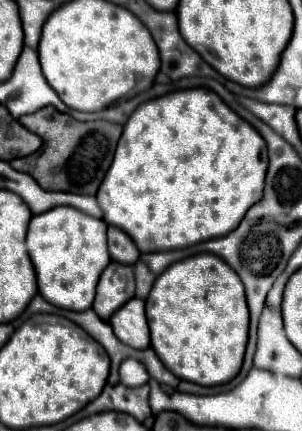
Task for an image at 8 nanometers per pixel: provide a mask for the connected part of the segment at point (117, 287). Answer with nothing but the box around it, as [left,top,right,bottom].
[92,262,134,320]

